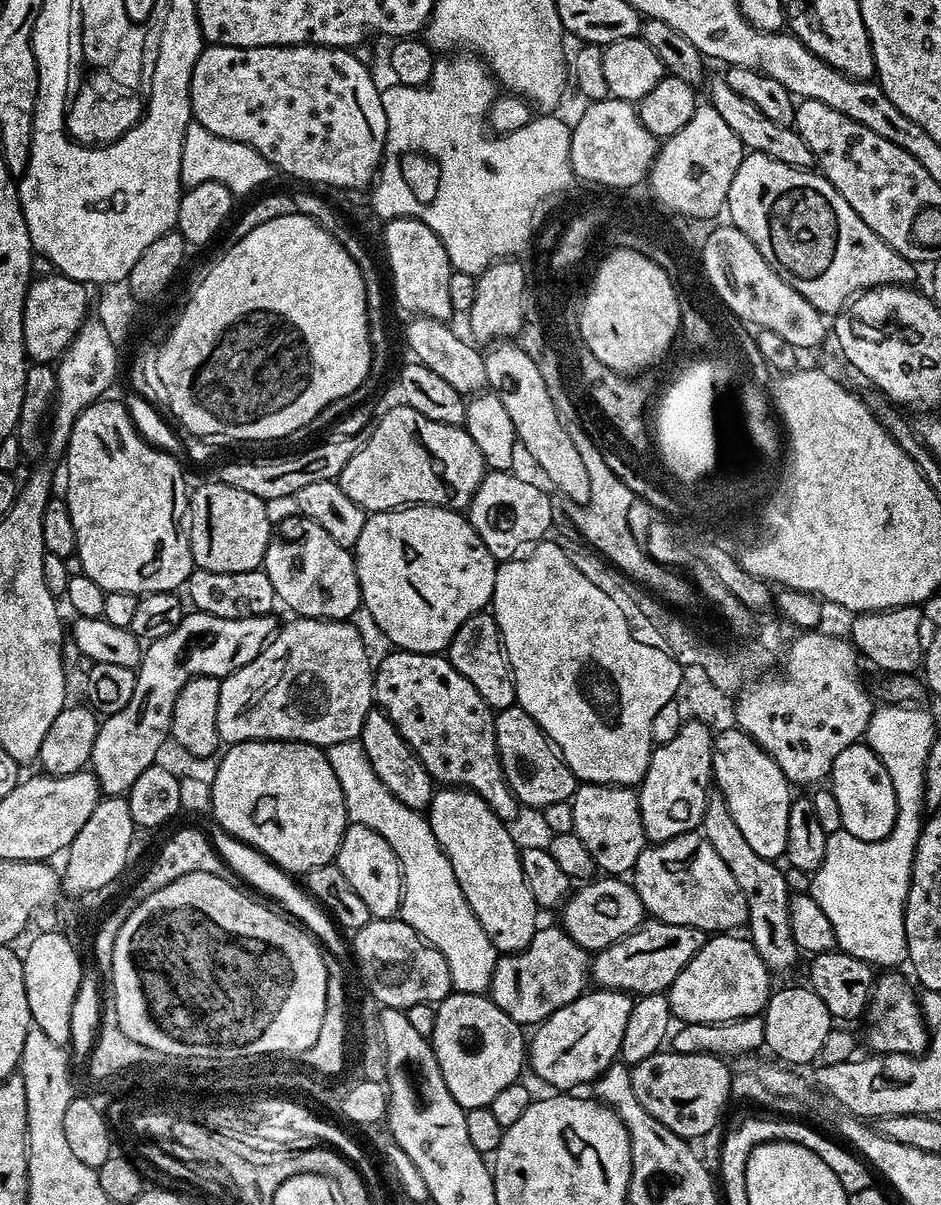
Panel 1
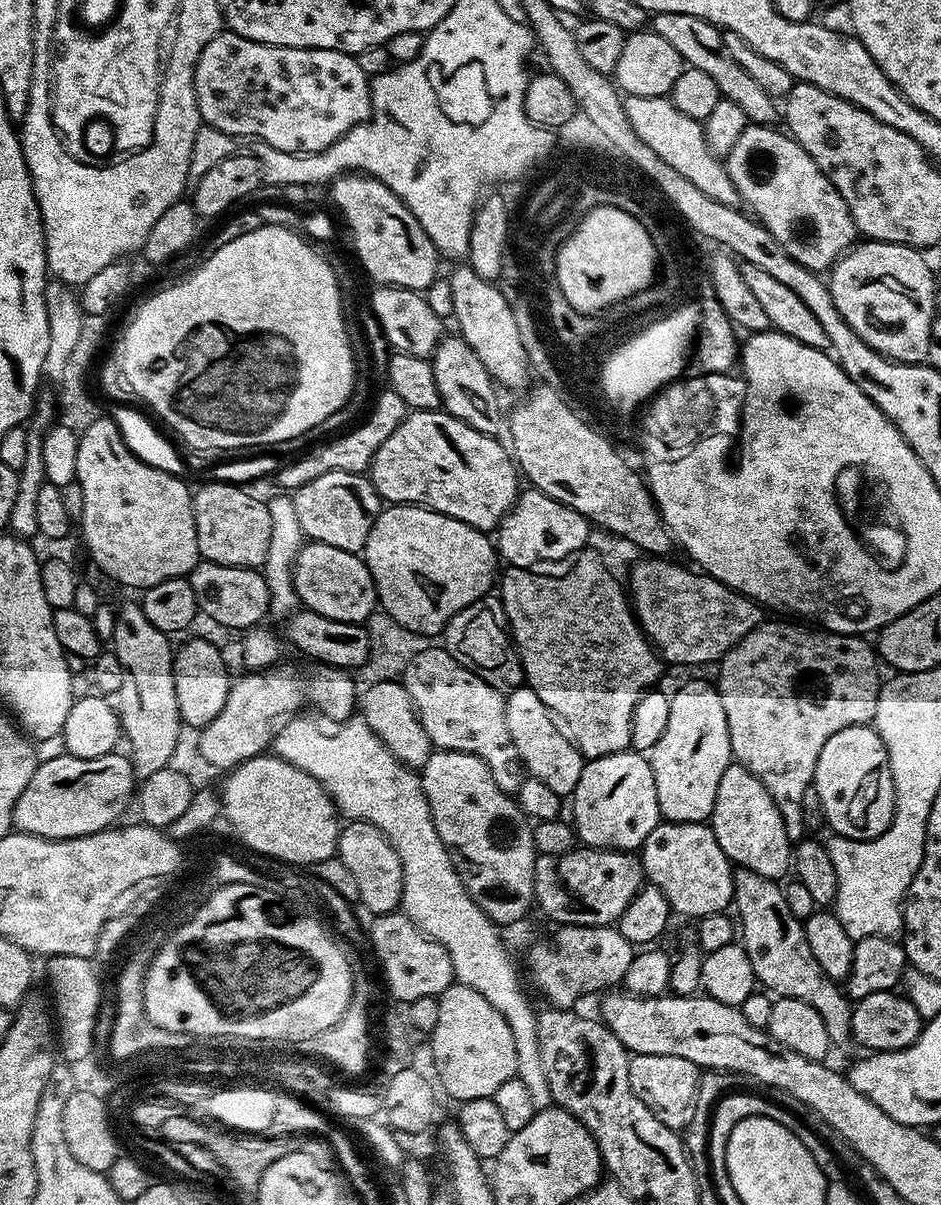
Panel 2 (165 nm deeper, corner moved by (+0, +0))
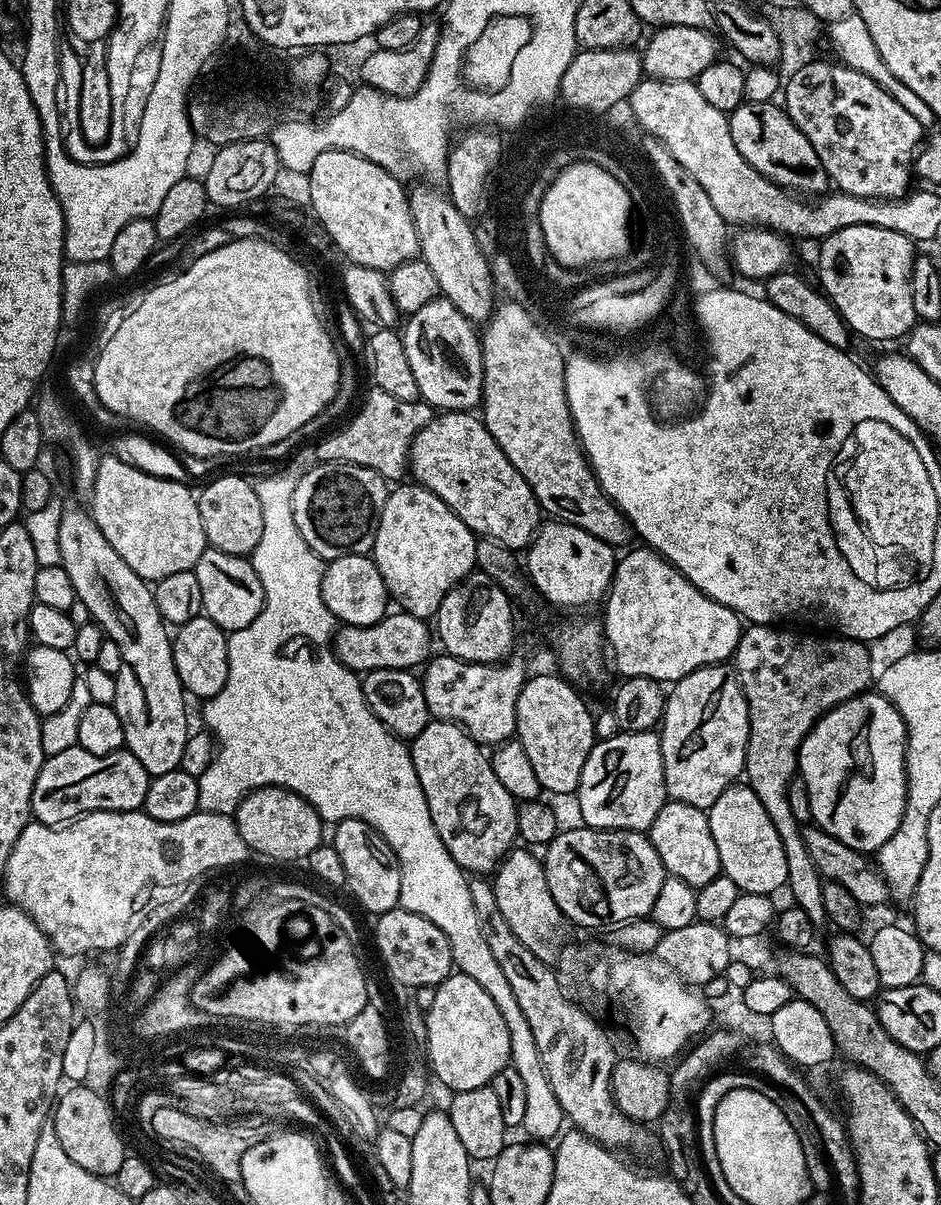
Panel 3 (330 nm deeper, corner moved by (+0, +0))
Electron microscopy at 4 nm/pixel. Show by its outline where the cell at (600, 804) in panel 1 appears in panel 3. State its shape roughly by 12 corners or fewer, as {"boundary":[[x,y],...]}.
{"boundary":[[660,733],[597,739],[574,799],[647,833],[669,799]]}

